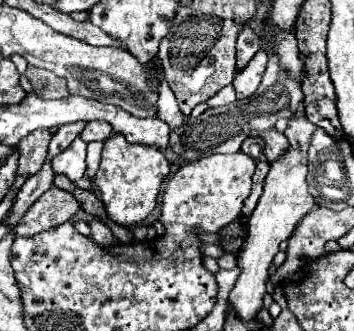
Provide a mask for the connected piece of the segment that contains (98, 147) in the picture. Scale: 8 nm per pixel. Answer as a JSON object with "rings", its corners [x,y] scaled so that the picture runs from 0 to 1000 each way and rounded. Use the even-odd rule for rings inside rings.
{"rings":[[[254,429],[249,435],[249,508],[243,508],[243,538],[266,538],[277,495],[282,495],[282,459],[288,459],[288,429]]]}

